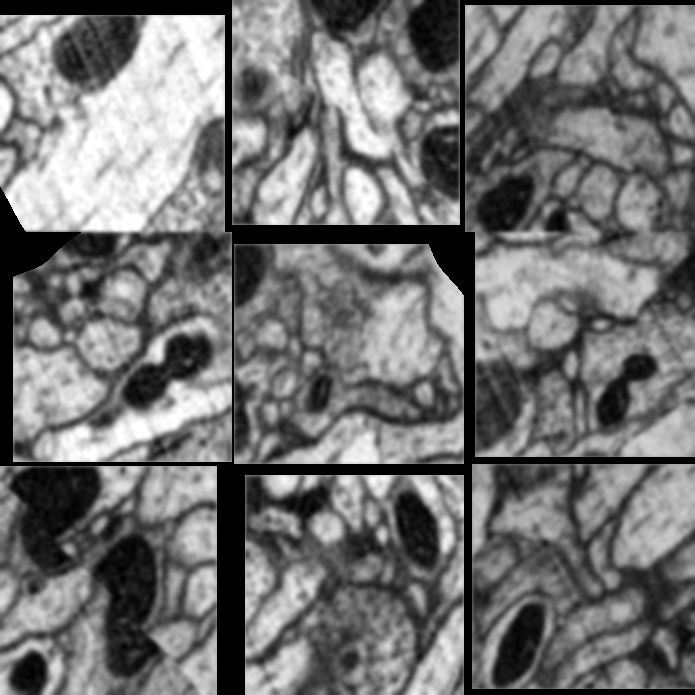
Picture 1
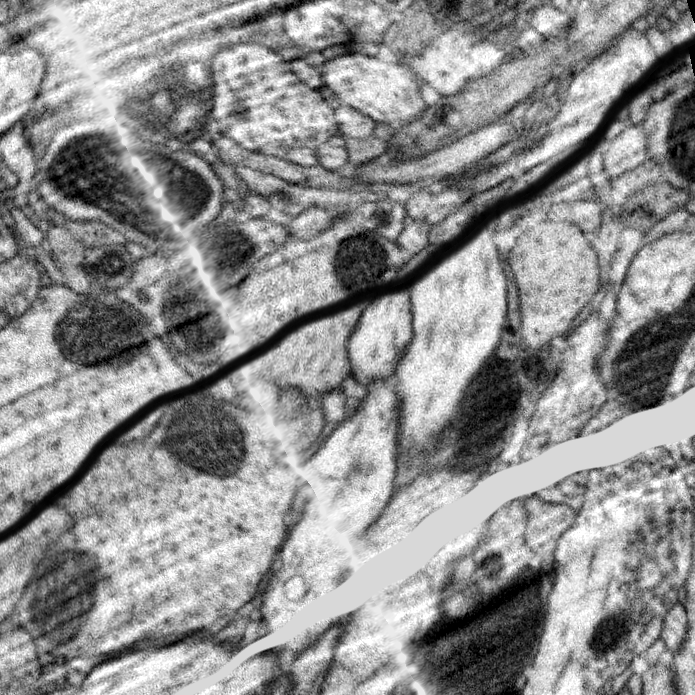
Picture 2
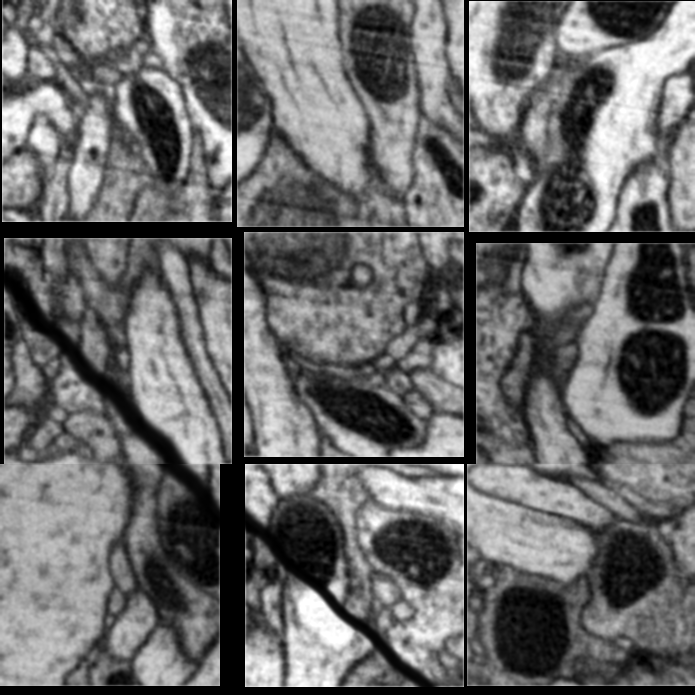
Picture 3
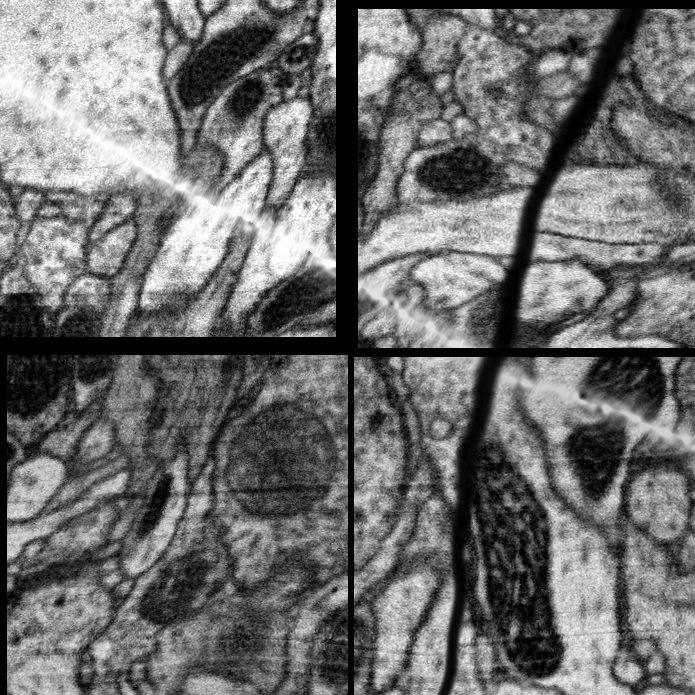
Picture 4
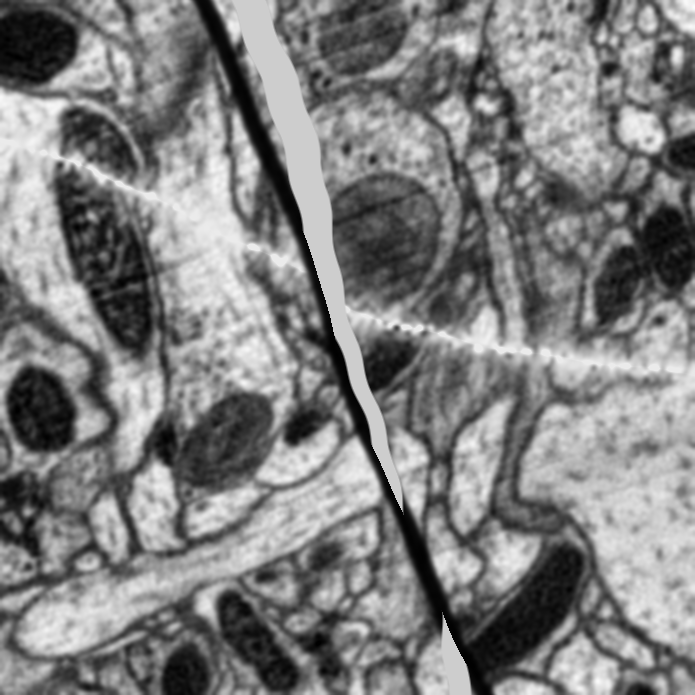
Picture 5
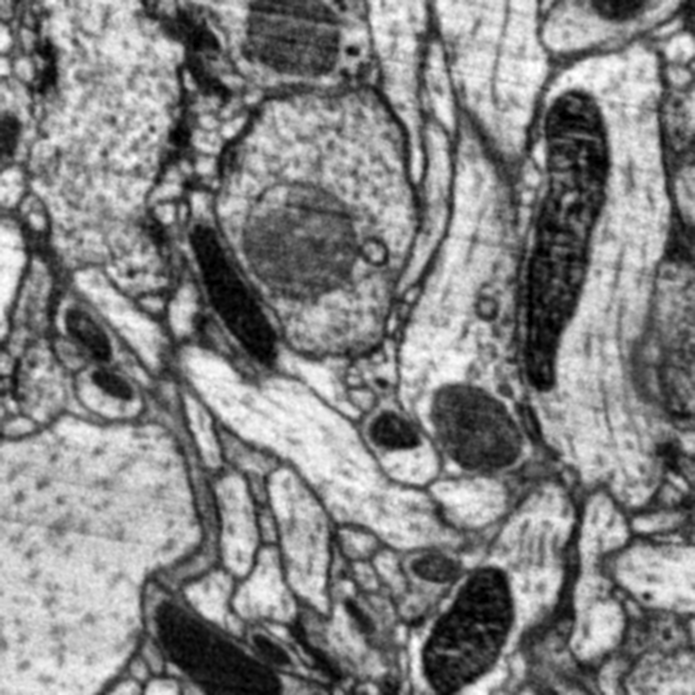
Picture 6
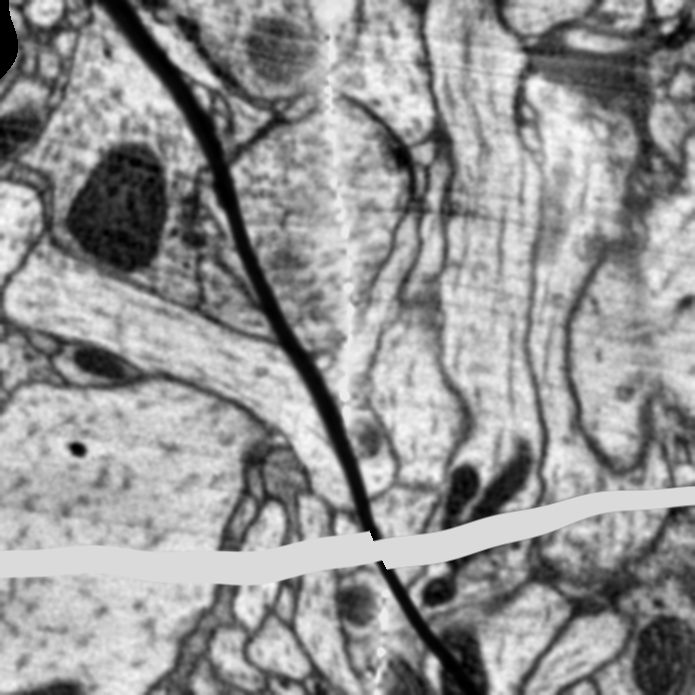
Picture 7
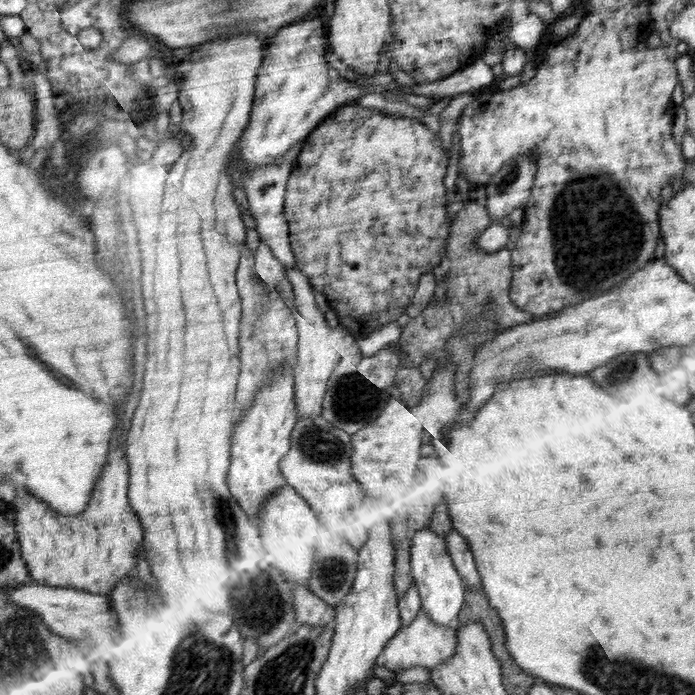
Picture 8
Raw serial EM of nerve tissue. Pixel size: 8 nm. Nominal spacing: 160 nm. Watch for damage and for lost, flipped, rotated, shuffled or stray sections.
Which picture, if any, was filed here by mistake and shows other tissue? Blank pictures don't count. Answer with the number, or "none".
2

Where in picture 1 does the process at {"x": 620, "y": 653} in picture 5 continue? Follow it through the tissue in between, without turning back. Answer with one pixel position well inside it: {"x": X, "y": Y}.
{"x": 207, "y": 585}

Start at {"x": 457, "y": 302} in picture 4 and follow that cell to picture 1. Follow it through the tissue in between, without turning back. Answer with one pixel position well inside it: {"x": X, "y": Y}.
{"x": 365, "y": 201}

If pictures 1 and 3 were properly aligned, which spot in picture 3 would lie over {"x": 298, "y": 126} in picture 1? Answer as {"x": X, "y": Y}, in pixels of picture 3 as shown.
{"x": 577, "y": 451}

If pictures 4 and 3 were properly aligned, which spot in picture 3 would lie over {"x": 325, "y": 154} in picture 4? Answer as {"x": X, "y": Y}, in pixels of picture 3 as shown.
{"x": 299, "y": 539}

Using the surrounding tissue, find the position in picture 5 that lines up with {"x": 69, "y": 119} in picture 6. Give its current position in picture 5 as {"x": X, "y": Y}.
{"x": 593, "y": 80}

